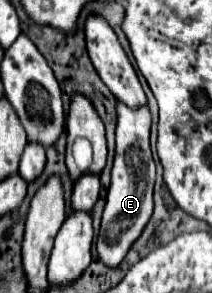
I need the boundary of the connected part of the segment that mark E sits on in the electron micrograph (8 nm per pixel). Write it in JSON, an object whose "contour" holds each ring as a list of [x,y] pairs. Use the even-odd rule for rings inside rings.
{"contour":[[[116,102],[118,126],[116,126],[116,154],[112,166],[112,184],[108,188],[102,226],[98,234],[98,256],[106,266],[118,266],[136,238],[142,234],[144,226],[152,216],[152,188],[156,178],[156,168],[150,150],[150,110],[130,110]]]}

